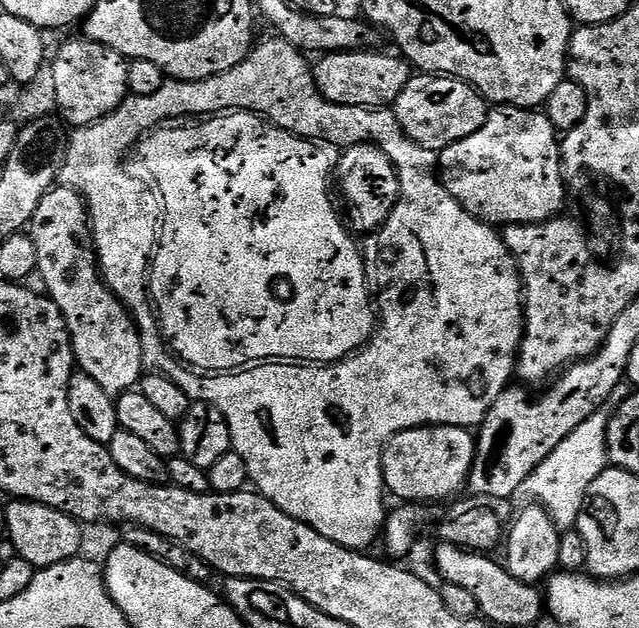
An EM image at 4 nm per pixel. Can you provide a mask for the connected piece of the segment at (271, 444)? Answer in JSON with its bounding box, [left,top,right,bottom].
[57,38,525,552]

